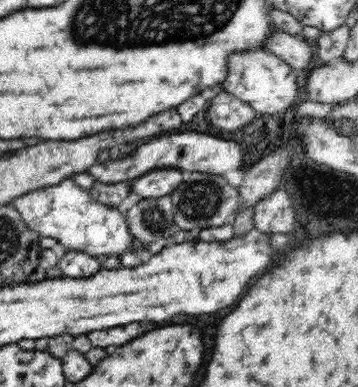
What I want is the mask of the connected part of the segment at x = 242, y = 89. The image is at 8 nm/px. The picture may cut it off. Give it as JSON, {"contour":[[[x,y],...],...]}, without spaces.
{"contour":[[[266,47],[232,54],[228,58],[228,75],[223,90],[247,102],[258,116],[280,116],[281,114],[288,117],[300,100],[302,90],[298,82],[298,72]]]}

